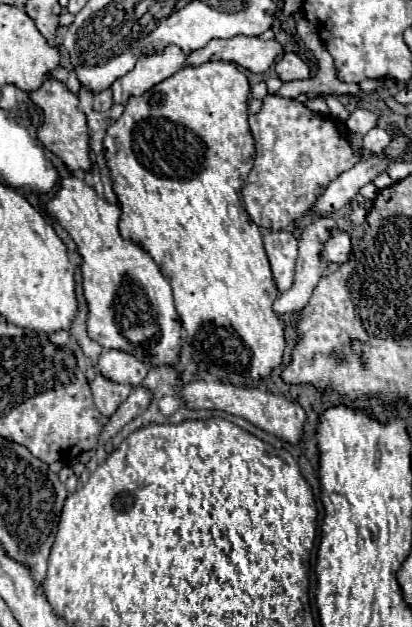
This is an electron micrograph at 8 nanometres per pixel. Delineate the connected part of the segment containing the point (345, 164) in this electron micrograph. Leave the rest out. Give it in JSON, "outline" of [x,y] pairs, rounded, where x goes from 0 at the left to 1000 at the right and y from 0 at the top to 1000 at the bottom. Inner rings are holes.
{"outline":[[[641,156],[636,175],[607,182],[602,195],[621,249],[592,290],[587,316],[602,344],[631,364],[689,367],[704,354],[762,332],[767,316],[820,278],[850,271],[869,258],[835,207],[820,207],[806,188],[757,182],[723,159]]]}

